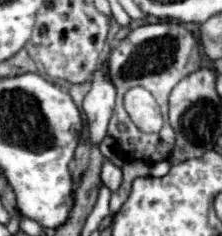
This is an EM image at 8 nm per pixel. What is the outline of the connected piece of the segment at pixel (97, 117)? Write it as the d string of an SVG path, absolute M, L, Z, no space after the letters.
M106 63L96 71L92 79L92 89L84 97L82 109L88 117L90 127L90 143L100 143L104 139L104 133L108 131L108 121L114 111L114 99L116 99L116 87L110 83L110 77L106 75Z

